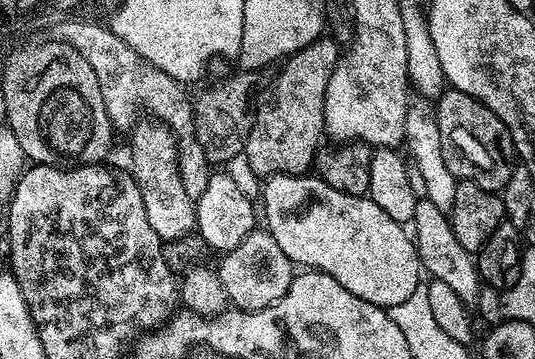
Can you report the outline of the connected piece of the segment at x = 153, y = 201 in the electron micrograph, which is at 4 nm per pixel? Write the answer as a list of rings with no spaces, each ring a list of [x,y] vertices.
[[[155,121],[141,127],[134,132],[136,135],[131,145],[131,163],[135,166],[133,174],[135,183],[141,189],[141,201],[145,201],[145,214],[149,217],[149,225],[153,225],[153,233],[157,233],[159,239],[180,239],[196,230],[195,204],[193,195],[187,192],[187,187],[179,176],[179,151],[171,136],[174,134]]]

